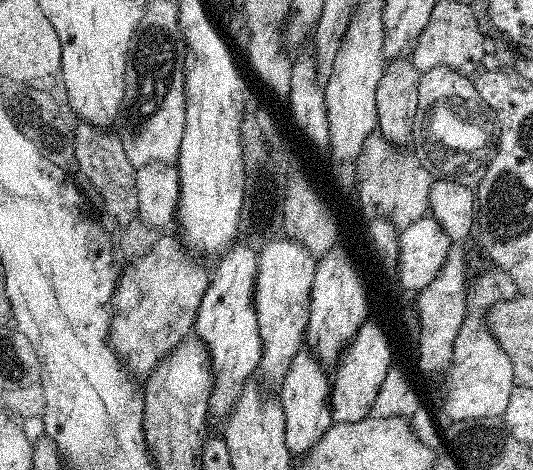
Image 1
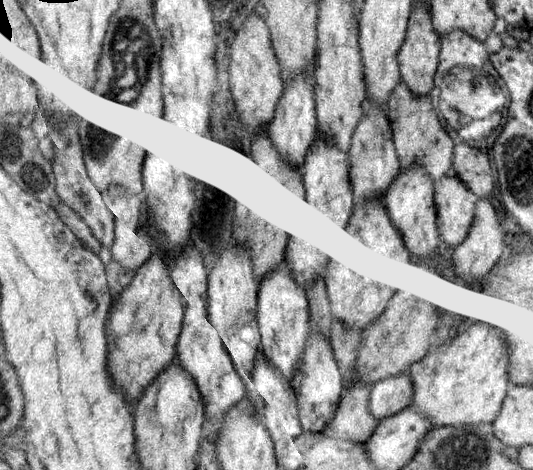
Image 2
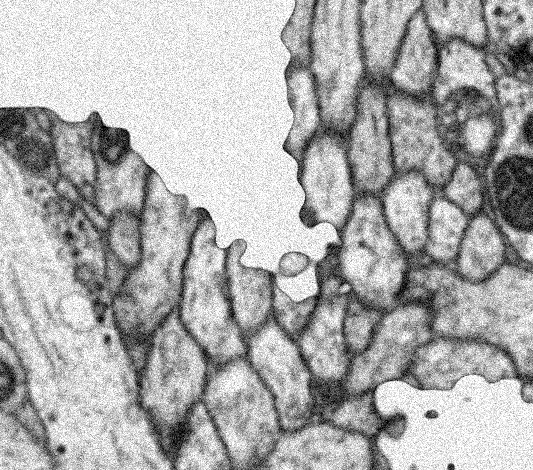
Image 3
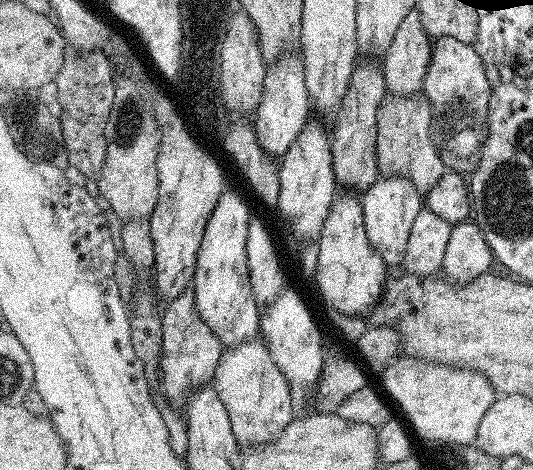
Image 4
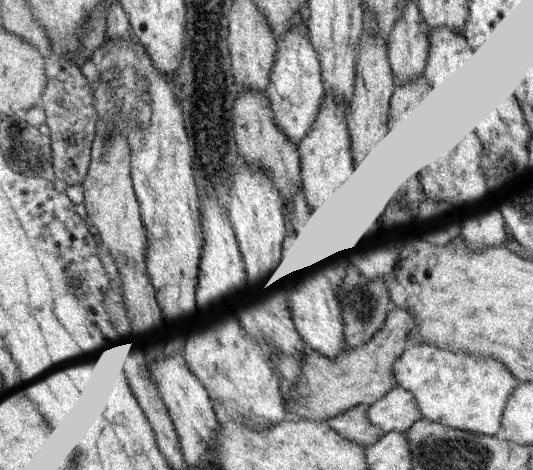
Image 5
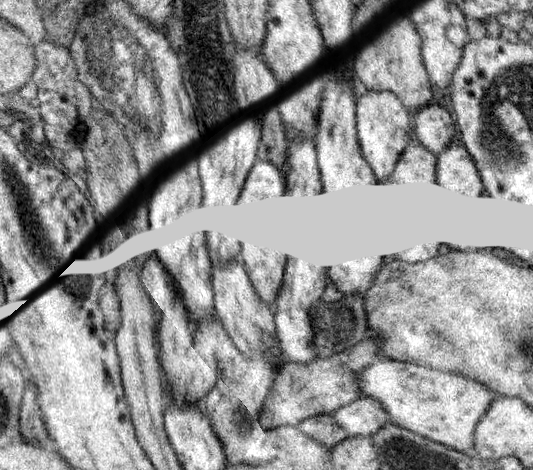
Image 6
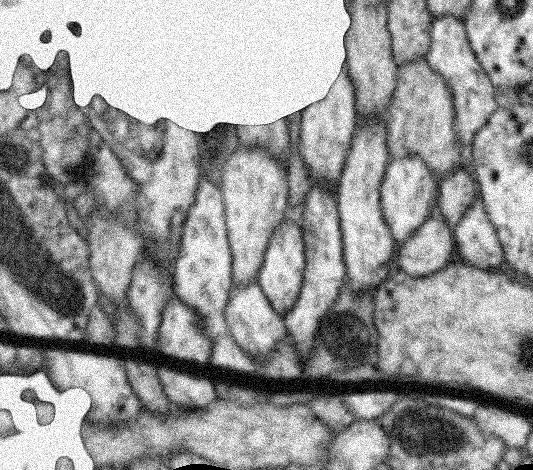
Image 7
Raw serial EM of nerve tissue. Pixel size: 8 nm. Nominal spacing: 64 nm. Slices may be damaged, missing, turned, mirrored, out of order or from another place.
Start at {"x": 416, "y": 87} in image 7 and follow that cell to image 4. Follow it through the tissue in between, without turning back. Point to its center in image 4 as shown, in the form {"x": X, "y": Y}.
{"x": 406, "y": 127}

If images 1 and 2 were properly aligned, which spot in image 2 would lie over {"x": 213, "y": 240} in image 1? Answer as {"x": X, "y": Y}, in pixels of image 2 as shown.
{"x": 169, "y": 260}

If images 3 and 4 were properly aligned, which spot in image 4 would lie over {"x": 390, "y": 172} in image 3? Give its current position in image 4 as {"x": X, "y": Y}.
{"x": 374, "y": 186}

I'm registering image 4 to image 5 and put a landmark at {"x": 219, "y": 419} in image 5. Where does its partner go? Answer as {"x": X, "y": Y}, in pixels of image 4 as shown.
{"x": 234, "y": 429}

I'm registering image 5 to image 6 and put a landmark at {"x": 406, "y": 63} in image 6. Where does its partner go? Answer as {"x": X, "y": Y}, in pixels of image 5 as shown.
{"x": 471, "y": 168}

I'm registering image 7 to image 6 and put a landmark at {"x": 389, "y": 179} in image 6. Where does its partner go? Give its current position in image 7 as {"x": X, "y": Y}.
{"x": 408, "y": 257}

